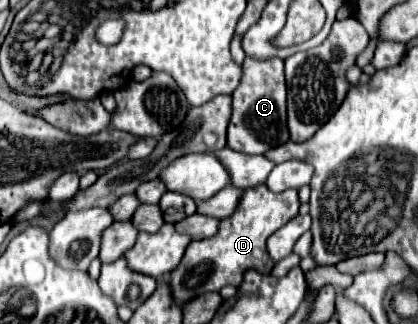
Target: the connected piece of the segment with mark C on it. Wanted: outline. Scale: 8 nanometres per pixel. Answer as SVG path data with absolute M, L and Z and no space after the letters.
M268 58L244 60L244 82L232 94L232 118L228 126L228 148L244 154L266 154L268 150L290 140L286 124L286 82L284 60Z

